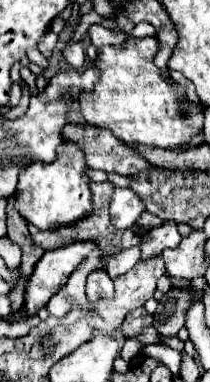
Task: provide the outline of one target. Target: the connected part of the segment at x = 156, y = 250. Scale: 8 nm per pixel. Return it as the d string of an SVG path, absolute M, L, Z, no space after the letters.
M164 222L162 226L152 228L140 242L140 252L142 252L140 260L160 256L162 250L166 250L166 248L176 248L180 238L182 236L180 236L180 232L176 228L176 222Z

